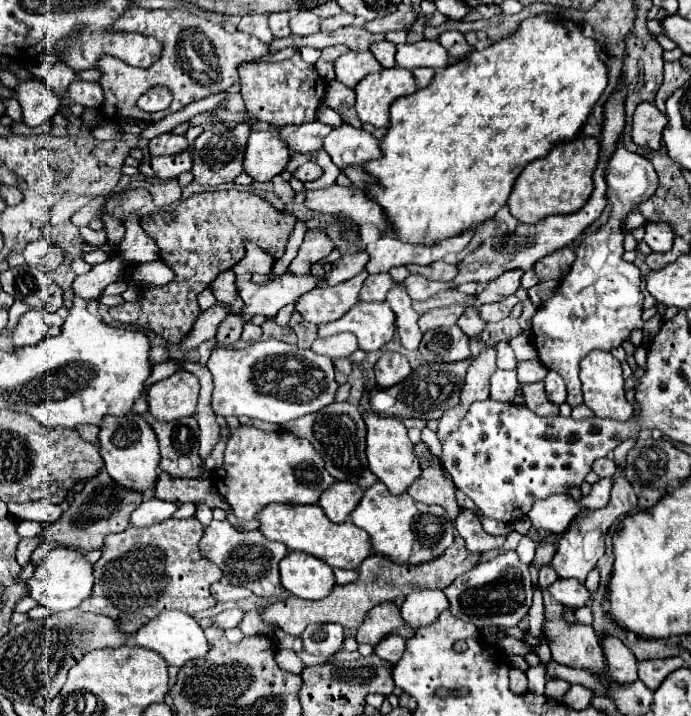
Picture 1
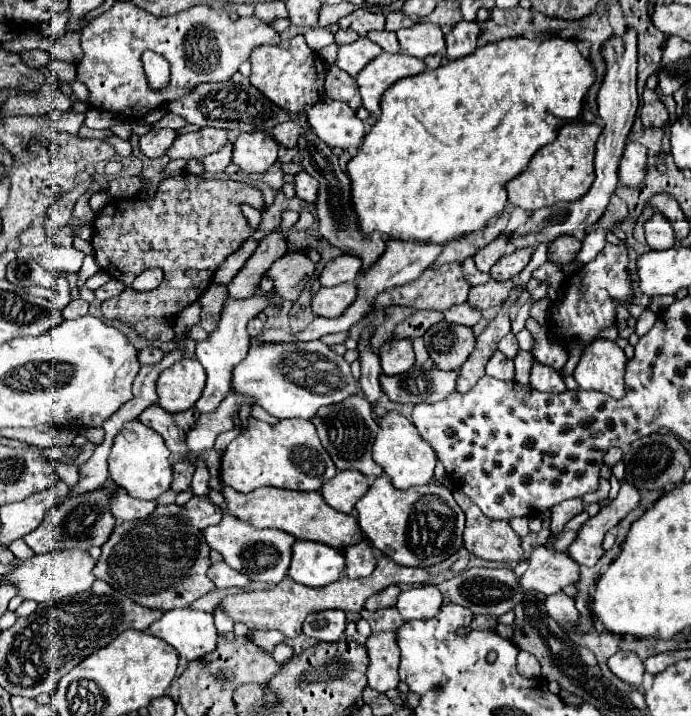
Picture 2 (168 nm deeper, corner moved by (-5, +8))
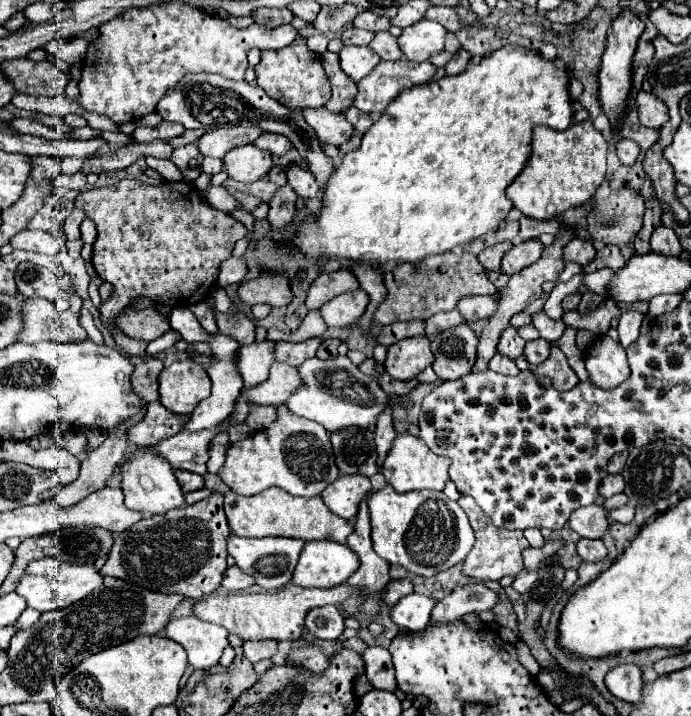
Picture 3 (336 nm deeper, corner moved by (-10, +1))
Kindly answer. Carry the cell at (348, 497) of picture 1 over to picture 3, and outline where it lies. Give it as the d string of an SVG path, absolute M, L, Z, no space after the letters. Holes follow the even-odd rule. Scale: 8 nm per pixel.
M340 475L336 483L322 491L326 507L342 519L350 519L358 513L358 505L372 491L370 479L364 475Z

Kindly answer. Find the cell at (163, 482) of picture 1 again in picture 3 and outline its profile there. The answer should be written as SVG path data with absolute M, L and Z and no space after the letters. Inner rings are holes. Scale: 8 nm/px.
M176 471L176 479L182 487L182 493L190 493L190 491L198 491L204 487L204 479L196 473L188 473L188 471Z

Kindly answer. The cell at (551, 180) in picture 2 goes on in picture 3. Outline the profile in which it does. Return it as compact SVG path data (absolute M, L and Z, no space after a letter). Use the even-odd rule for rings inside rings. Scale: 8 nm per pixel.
M590 119L574 123L564 131L536 127L532 159L522 175L518 175L518 179L506 189L506 195L516 209L534 219L552 219L570 207L590 203L596 189L606 179L606 151L608 143L604 135L594 129Z

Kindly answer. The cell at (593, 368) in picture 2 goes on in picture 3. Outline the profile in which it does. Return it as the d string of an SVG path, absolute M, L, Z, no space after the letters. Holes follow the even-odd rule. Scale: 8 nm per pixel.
M598 335L586 351L586 371L596 387L606 391L616 389L630 375L624 347L608 335Z

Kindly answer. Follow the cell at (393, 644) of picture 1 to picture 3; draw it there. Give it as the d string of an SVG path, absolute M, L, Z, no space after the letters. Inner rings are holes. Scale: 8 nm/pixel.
M368 647L362 653L362 659L366 663L366 677L376 689L382 691L398 691L398 681L394 677L394 667L392 667L392 655L384 647Z

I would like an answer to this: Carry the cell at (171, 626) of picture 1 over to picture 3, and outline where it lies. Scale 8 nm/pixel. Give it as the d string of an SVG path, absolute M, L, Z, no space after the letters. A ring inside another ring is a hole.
M198 617L172 619L166 625L166 637L180 643L188 653L188 663L194 669L208 669L218 663L228 645L228 631L216 623L206 623Z

